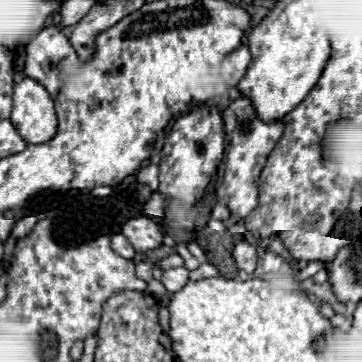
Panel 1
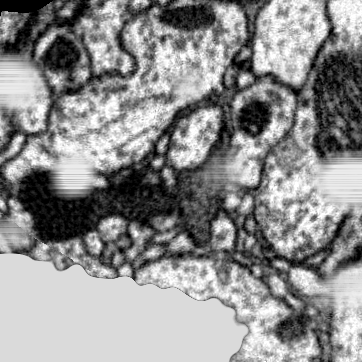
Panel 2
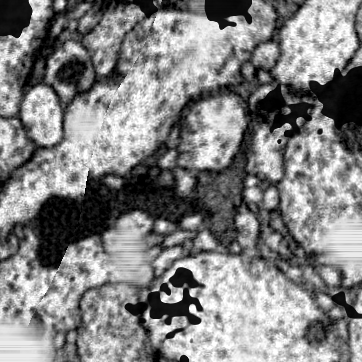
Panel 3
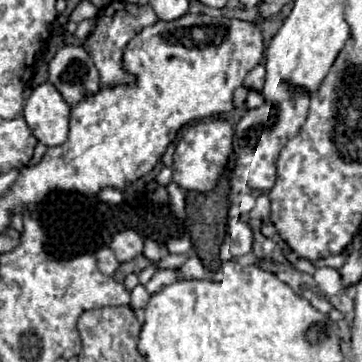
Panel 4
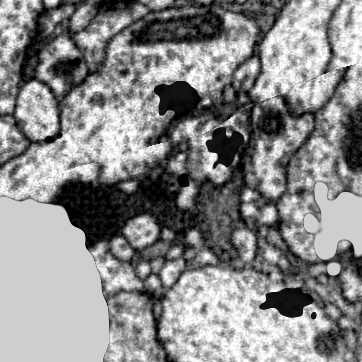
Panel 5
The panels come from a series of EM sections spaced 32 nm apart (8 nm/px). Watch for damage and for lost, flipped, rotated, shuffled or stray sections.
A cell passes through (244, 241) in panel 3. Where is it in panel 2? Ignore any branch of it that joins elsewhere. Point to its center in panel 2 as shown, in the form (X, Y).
(224, 233)

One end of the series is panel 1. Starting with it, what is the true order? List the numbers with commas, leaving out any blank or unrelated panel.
1, 5, 3, 4, 2

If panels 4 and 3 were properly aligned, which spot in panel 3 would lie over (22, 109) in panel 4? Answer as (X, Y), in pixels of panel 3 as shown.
(19, 107)

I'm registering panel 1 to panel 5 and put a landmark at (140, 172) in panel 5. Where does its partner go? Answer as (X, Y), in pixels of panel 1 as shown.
(112, 179)

